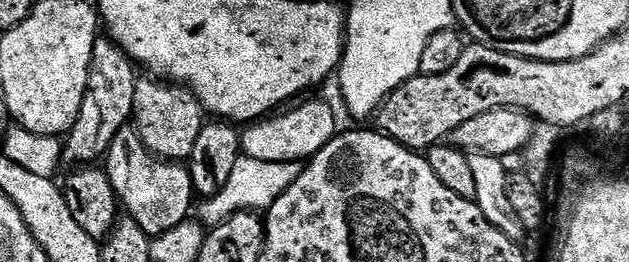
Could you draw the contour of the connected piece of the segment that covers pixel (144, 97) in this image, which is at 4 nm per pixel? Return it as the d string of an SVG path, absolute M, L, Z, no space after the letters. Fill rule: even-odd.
M159 78L136 79L133 94L133 127L148 152L165 160L186 162L193 154L197 134L205 123L203 107L186 87Z

